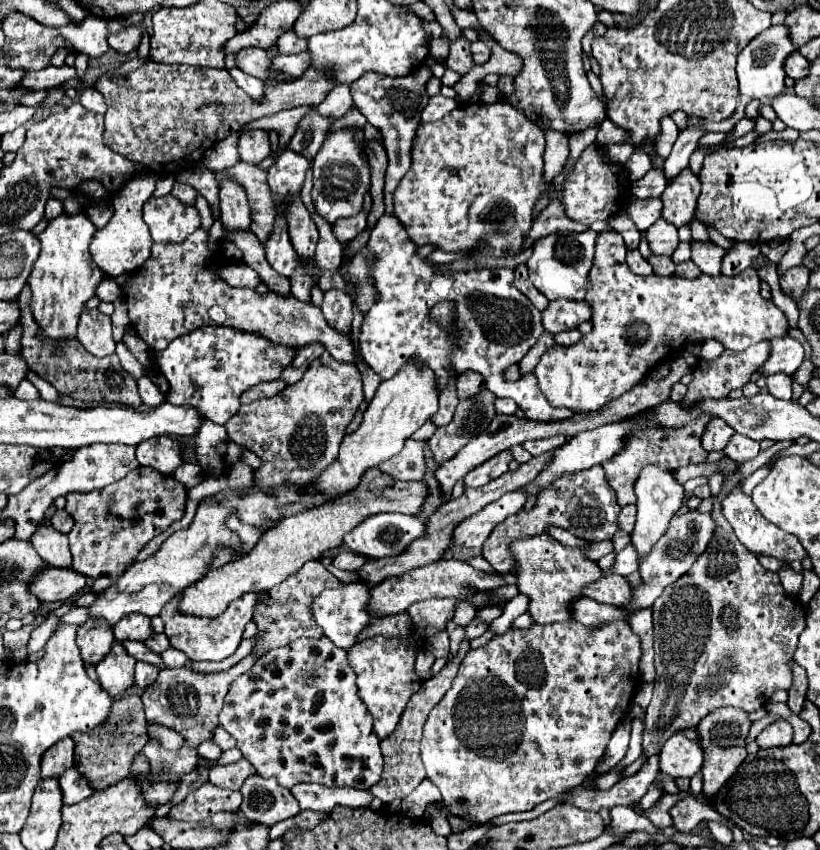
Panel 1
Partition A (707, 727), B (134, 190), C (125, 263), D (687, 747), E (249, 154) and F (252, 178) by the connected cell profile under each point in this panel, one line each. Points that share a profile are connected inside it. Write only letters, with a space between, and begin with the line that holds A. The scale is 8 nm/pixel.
A
B C
D
E
F

